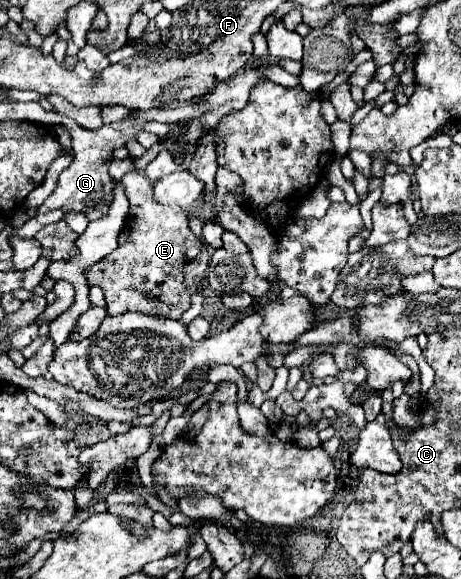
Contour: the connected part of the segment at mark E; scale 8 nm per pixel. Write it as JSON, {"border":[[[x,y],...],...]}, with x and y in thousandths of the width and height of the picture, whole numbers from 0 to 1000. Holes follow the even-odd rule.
{"border":[[[308,297],[269,301],[265,318],[273,342],[282,345],[282,370],[273,373],[256,428],[221,453],[195,459],[187,466],[187,484],[191,491],[208,491],[226,501],[239,546],[312,539],[390,553],[390,546],[412,532],[412,511],[425,504],[425,491],[443,484],[451,466],[451,425],[412,401],[403,370],[390,356],[351,356],[334,349],[330,314]],[[299,501],[343,508],[351,522],[317,522],[308,508],[295,508]]]}

